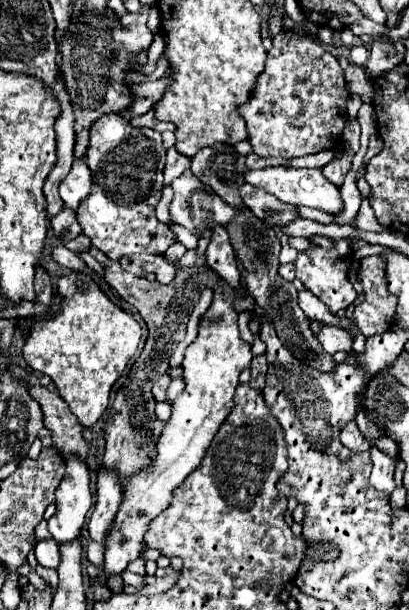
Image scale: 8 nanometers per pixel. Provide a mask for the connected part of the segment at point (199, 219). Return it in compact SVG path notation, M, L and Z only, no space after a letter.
M190 169L172 181L172 189L174 199L170 215L174 223L184 225L198 237L210 237L214 227L228 223L238 213L234 207L220 201L208 185L192 175Z

